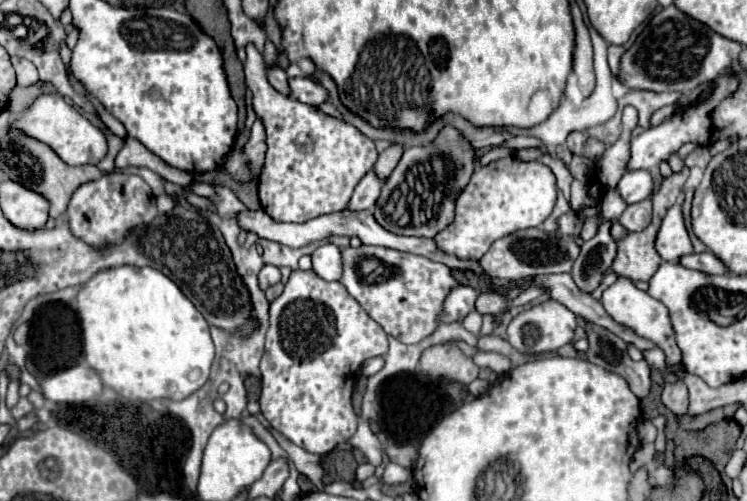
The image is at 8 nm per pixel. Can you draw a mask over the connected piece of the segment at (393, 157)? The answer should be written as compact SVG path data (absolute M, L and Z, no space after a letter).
M391 144L385 152L379 154L379 160L377 160L377 164L375 164L373 170L377 172L377 176L381 180L385 180L393 172L393 168L397 166L401 154L403 154L403 146L401 144Z

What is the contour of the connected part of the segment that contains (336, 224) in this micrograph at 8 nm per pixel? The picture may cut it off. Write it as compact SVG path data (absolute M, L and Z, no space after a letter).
M245 210L237 216L239 224L243 230L247 232L255 232L259 234L259 238L267 238L267 240L273 240L273 242L279 242L279 244L285 244L289 248L301 248L301 246L307 246L311 242L321 242L321 240L327 240L329 236L357 236L363 244L371 244L371 246L383 246L383 248L393 248L393 250L401 250L401 252L411 252L411 254L421 254L421 256L427 256L435 262L443 262L447 264L449 268L453 270L461 270L461 272L471 272L475 276L485 276L485 270L481 270L479 266L479 260L463 260L463 258L457 258L453 254L445 254L437 244L435 240L429 240L429 238L413 238L413 236L397 236L397 234L391 234L389 230L385 230L375 218L373 218L373 212L371 210L341 210L341 212L333 212L333 214L325 214L325 216L317 216L309 222L301 222L301 224L295 224L295 222L277 222L273 218L269 218L263 210L257 210L257 212L251 212L251 210Z

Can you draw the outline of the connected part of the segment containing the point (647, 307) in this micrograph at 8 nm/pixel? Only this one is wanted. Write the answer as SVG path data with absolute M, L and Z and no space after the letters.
M617 278L609 288L603 290L603 296L601 296L601 304L603 308L607 310L607 314L619 322L619 324L625 324L629 326L631 330L635 330L639 336L643 338L649 338L653 340L667 356L667 362L669 364L677 364L681 362L681 350L675 342L675 334L673 334L673 326L671 326L671 320L669 320L669 310L655 298L651 298L647 292L639 290L633 280L629 278Z

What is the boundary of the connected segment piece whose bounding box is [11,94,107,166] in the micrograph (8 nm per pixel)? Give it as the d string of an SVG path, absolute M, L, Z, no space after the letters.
M47 94L35 100L35 104L25 110L21 116L17 116L11 126L21 128L27 136L33 136L45 144L49 144L63 162L71 166L81 164L99 164L107 154L107 140L101 128L91 124L85 116L81 116L73 106L69 106L59 94Z

